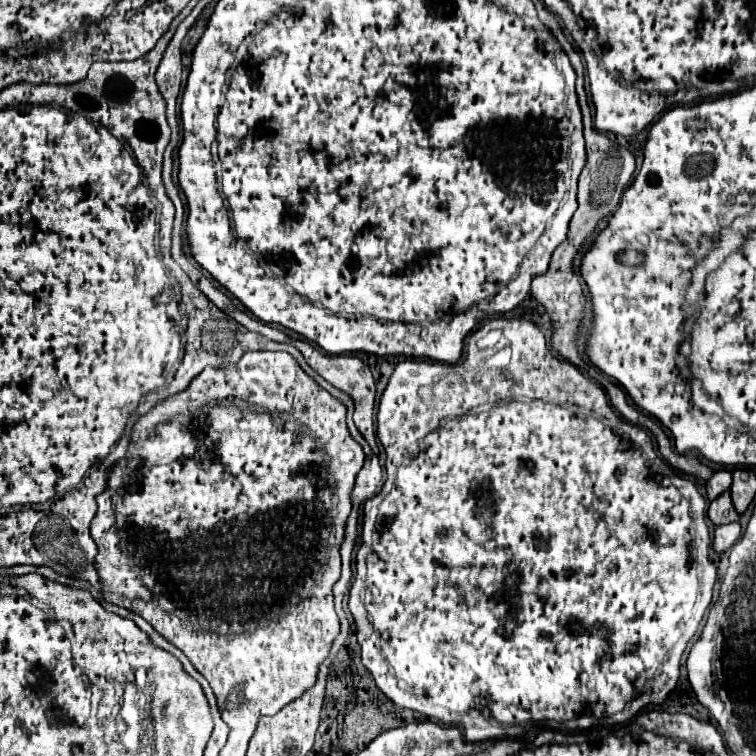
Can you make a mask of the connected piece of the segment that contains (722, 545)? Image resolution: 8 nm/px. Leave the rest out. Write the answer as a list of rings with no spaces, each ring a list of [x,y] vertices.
[[[734,522],[734,524],[724,524],[722,528],[716,528],[712,548],[714,548],[714,552],[722,554],[722,552],[726,552],[728,548],[732,548],[738,538],[740,538],[740,524],[738,524],[738,522]]]

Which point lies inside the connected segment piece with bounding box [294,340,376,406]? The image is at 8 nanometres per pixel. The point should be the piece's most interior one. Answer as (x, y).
(349, 373)

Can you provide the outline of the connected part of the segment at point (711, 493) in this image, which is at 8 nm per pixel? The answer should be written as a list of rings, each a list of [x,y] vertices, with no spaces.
[[[718,470],[714,472],[714,476],[708,480],[706,484],[706,492],[708,492],[708,500],[712,502],[714,498],[718,498],[722,492],[726,492],[732,484],[732,474],[728,470]]]

